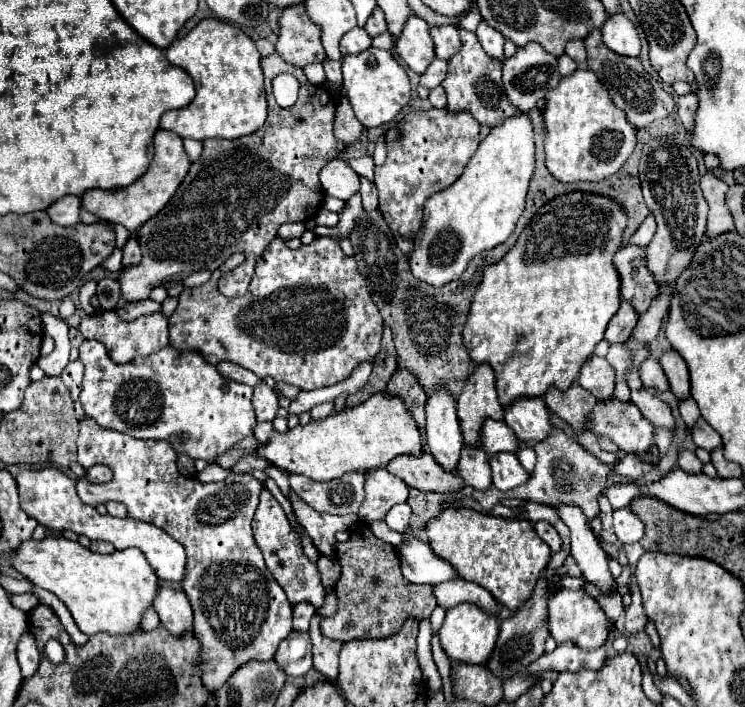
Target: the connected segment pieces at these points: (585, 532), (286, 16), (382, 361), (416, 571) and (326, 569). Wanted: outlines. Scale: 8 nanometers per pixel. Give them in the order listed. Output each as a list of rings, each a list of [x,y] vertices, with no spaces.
[[[565,504],[557,506],[557,514],[571,530],[571,556],[575,558],[585,580],[595,584],[603,594],[615,594],[617,584],[609,572],[607,554],[593,534],[585,514],[581,514],[581,508]]]
[[[289,6],[279,18],[279,40],[275,52],[285,58],[291,66],[307,66],[311,62],[323,62],[325,50],[319,40],[319,26],[315,26],[305,14],[305,6]]]
[[[389,326],[383,328],[383,340],[381,340],[381,350],[373,360],[373,372],[369,376],[369,382],[363,390],[351,394],[347,398],[347,406],[357,406],[363,400],[367,400],[371,394],[383,392],[387,388],[387,382],[391,378],[391,374],[397,370],[397,360],[395,360],[395,346],[391,340],[391,330]]]
[[[419,540],[397,546],[397,554],[401,560],[401,570],[409,582],[441,584],[461,578],[449,562],[439,558],[429,544],[423,544]]]
[[[321,556],[319,562],[317,562],[317,568],[321,572],[321,582],[325,588],[333,586],[337,580],[339,580],[339,572],[341,572],[341,566],[339,562],[331,560],[329,556]]]

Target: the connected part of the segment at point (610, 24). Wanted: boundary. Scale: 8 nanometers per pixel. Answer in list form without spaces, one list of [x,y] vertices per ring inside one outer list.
[[[613,14],[605,20],[605,26],[601,28],[603,42],[609,50],[621,54],[621,56],[639,56],[641,42],[637,36],[635,26],[623,16]]]

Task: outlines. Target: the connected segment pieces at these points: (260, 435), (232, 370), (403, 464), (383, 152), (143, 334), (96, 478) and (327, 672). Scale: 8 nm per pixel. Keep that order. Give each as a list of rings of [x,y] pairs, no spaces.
[[[259,422],[259,424],[255,426],[255,438],[257,438],[261,444],[265,444],[265,442],[271,438],[273,432],[275,432],[275,430],[273,430],[273,424],[267,424],[267,422]]]
[[[219,362],[217,370],[219,370],[221,376],[225,376],[229,380],[237,380],[237,382],[243,382],[243,384],[249,384],[249,386],[259,382],[259,376],[255,376],[251,370],[245,370],[243,366],[233,364],[233,362]]]
[[[429,452],[419,458],[397,456],[387,464],[387,470],[407,486],[425,492],[459,492],[465,486],[457,474],[443,470]]]
[[[380,136],[376,142],[376,147],[372,155],[375,165],[382,165],[387,157],[386,141],[384,136]]]
[[[113,310],[109,312],[103,312],[101,318],[97,316],[85,316],[81,320],[81,334],[87,338],[87,340],[99,340],[101,344],[105,344],[109,356],[113,358],[113,362],[117,364],[125,364],[125,362],[131,362],[135,358],[141,358],[141,356],[147,356],[151,352],[157,352],[161,350],[165,344],[167,344],[167,338],[169,338],[169,326],[167,326],[167,318],[161,314],[161,312],[155,312],[151,316],[145,316],[145,318],[137,318],[133,322],[123,321]]]
[[[97,464],[97,466],[91,466],[85,474],[93,484],[103,484],[103,482],[109,482],[113,478],[113,472],[109,470],[109,466],[103,466],[103,464]]]
[[[315,612],[311,618],[311,626],[309,626],[309,634],[311,634],[311,642],[313,642],[313,668],[317,672],[321,672],[323,676],[327,676],[329,680],[335,680],[337,662],[339,662],[337,654],[341,650],[341,644],[325,638],[321,634],[319,622],[321,622],[321,616]]]

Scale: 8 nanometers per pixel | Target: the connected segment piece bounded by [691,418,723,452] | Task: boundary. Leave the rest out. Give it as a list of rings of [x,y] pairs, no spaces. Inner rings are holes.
[[[703,418],[697,420],[691,436],[693,436],[695,444],[697,444],[699,448],[707,450],[707,452],[711,452],[711,450],[715,450],[715,448],[721,448],[721,444],[723,444],[721,436],[719,436]]]

